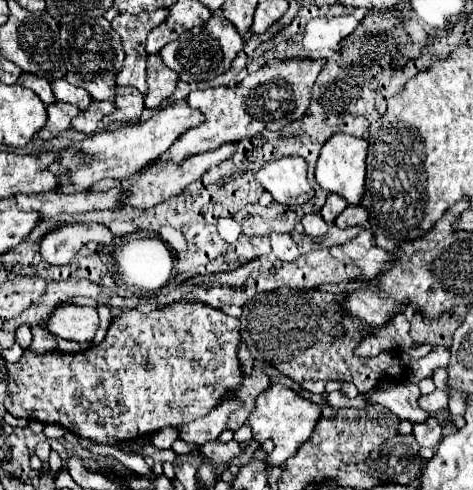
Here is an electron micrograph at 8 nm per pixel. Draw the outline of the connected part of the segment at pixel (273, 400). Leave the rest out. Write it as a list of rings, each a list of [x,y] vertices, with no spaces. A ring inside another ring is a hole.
[[[269,386],[265,392],[261,392],[255,400],[255,410],[249,416],[249,426],[253,432],[253,440],[263,446],[265,440],[271,440],[275,444],[273,452],[265,456],[267,466],[281,466],[287,458],[295,456],[297,450],[303,446],[303,442],[309,440],[317,420],[321,416],[319,404],[313,404],[305,398],[301,398],[297,392],[285,388],[285,386]]]

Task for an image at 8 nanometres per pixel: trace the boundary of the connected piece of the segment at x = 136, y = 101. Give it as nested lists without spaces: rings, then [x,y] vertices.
[[[131,86],[117,88],[115,96],[115,112],[105,116],[105,126],[111,122],[139,122],[143,112],[143,94],[139,94]]]

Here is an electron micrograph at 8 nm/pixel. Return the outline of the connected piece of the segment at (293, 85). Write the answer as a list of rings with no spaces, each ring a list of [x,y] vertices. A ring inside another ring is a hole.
[[[309,58],[269,60],[263,68],[249,74],[243,82],[235,84],[233,88],[217,86],[191,92],[187,102],[205,114],[205,122],[199,128],[187,130],[159,160],[179,162],[187,156],[207,152],[225,142],[239,142],[263,130],[281,130],[289,122],[299,120],[307,112],[313,82],[323,66],[325,60],[309,60]]]

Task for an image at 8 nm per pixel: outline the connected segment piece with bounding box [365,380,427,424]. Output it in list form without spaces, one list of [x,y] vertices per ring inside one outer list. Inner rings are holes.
[[[399,382],[389,388],[375,388],[365,394],[367,404],[379,404],[389,408],[393,414],[397,414],[401,420],[409,420],[417,424],[419,420],[425,420],[427,414],[417,406],[417,398],[421,396],[421,390],[415,382]]]

